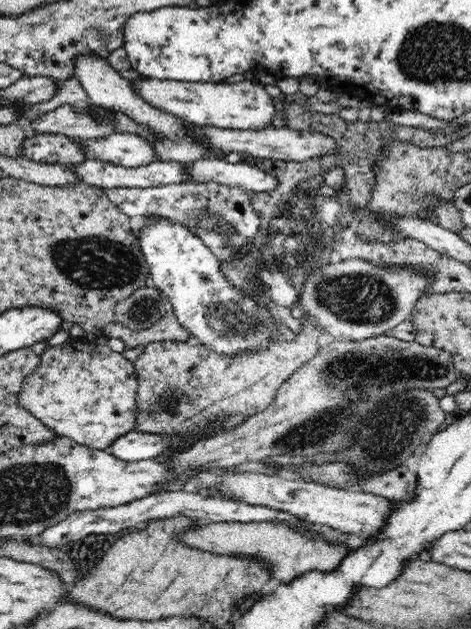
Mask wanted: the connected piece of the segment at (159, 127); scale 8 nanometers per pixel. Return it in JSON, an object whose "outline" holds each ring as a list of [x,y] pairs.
{"outline":[[[78,55],[74,59],[73,76],[76,77],[88,94],[89,102],[110,111],[118,111],[126,114],[134,123],[148,127],[154,135],[156,141],[153,142],[154,151],[160,162],[180,162],[182,164],[194,163],[203,159],[226,160],[227,154],[220,149],[210,149],[204,143],[193,140],[192,124],[188,124],[175,118],[173,114],[166,113],[154,106],[146,103],[143,96],[133,90],[130,79],[122,77],[116,69],[110,65],[107,58],[94,57],[94,55]]]}

